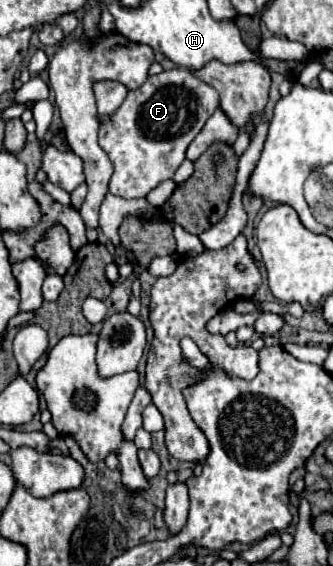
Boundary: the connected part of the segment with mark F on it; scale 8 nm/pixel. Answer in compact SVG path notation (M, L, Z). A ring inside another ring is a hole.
M187 69L151 75L145 85L129 91L121 107L107 121L101 121L99 129L99 145L113 163L109 191L125 199L135 199L145 197L163 179L171 179L181 161L185 161L189 143L217 107L219 93Z

